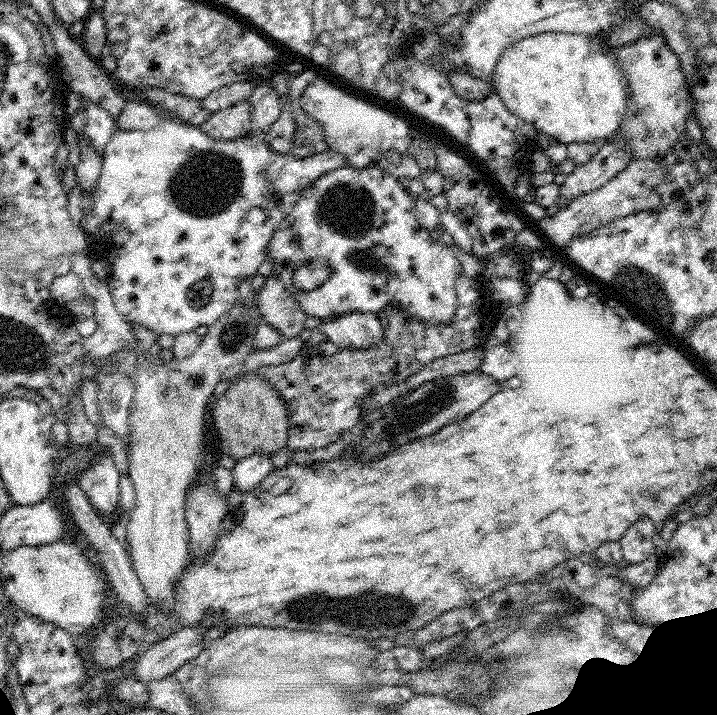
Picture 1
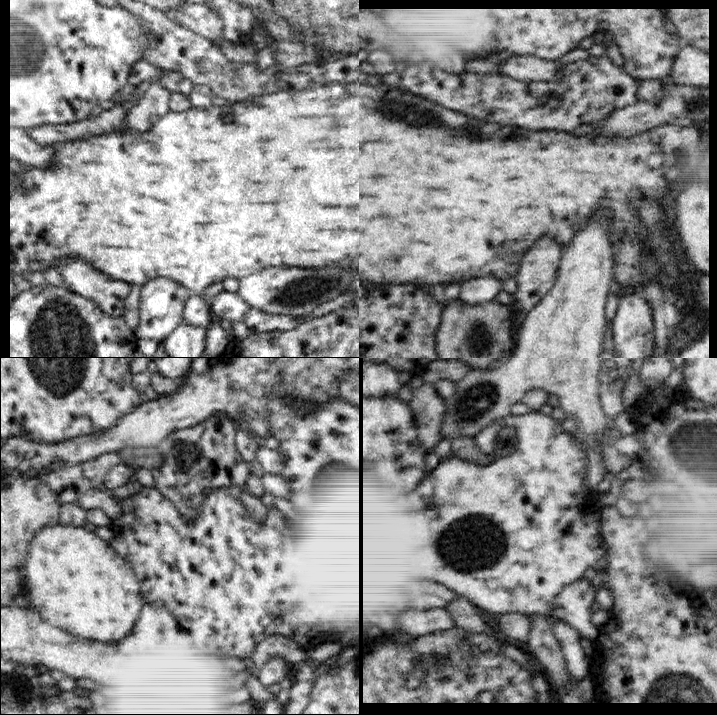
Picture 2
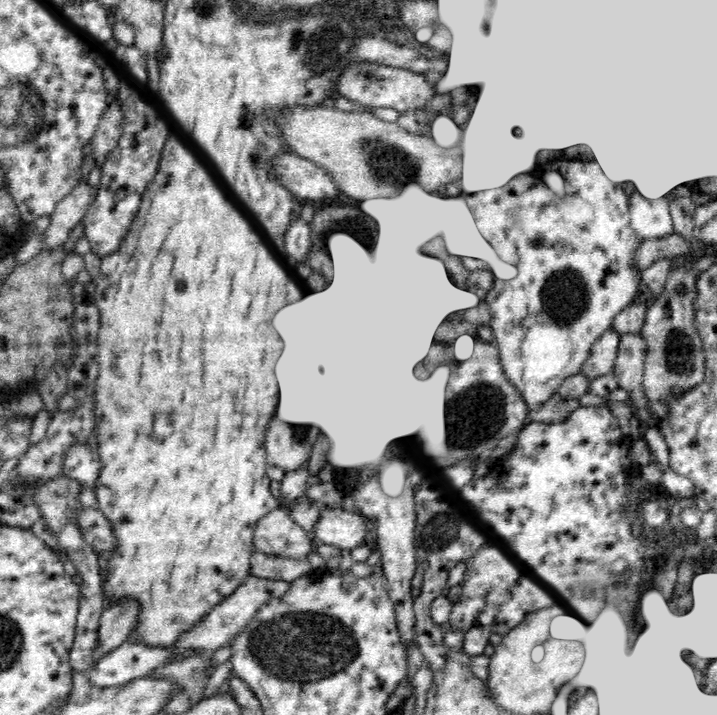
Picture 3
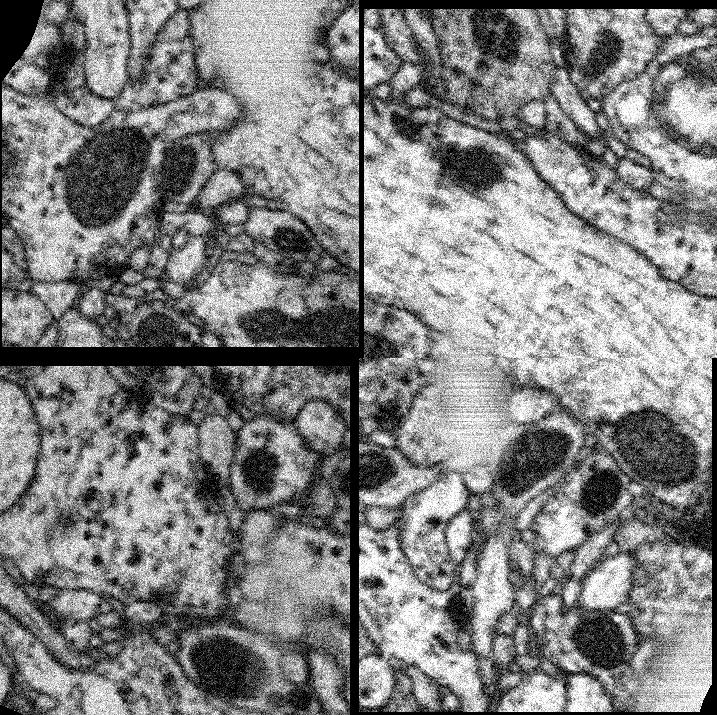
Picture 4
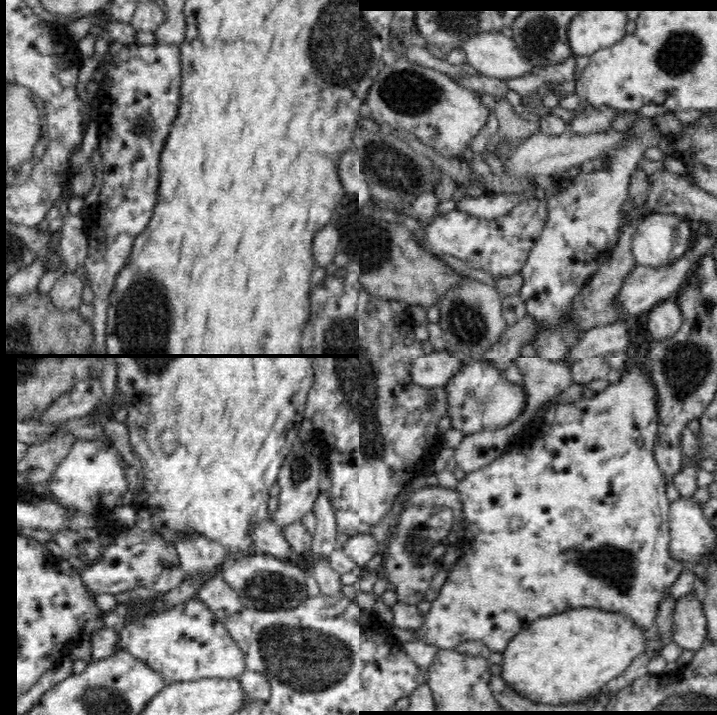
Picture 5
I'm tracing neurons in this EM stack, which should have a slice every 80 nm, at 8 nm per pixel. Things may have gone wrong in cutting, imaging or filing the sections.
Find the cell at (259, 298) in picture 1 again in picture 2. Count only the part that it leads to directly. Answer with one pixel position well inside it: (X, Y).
(427, 408)

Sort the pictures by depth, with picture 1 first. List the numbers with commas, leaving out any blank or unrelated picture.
1, 2, 3, 4, 5

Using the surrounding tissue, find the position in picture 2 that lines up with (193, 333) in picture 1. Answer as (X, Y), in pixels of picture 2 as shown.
(522, 407)

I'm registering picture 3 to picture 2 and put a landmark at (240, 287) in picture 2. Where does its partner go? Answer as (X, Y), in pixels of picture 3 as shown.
(281, 458)

